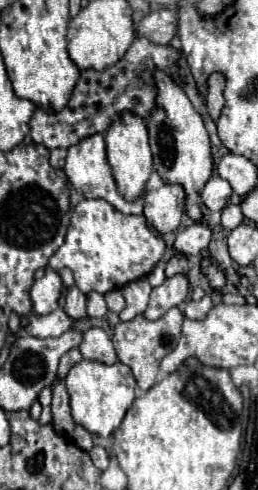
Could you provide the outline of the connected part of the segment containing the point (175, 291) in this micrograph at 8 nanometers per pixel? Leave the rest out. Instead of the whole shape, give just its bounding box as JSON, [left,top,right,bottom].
[143,274,189,320]

